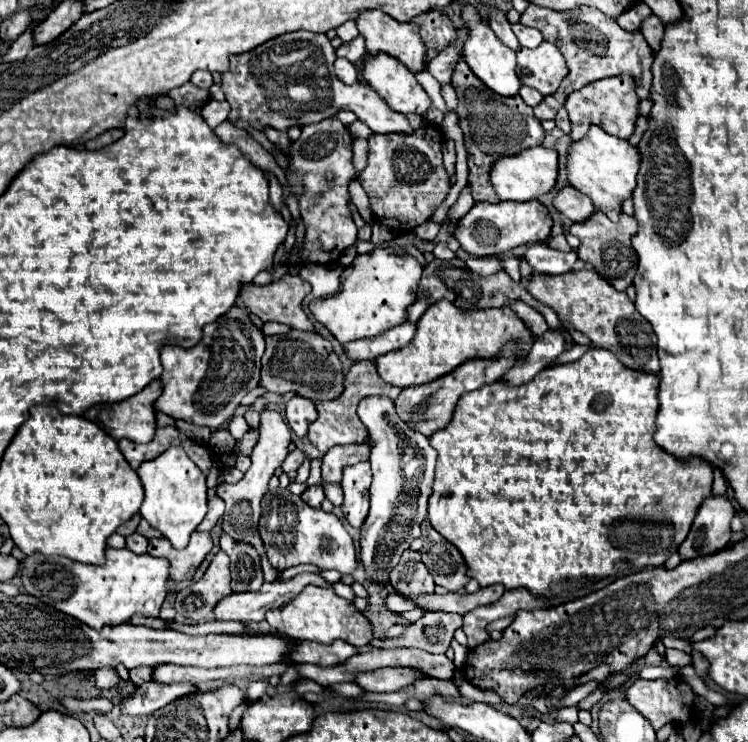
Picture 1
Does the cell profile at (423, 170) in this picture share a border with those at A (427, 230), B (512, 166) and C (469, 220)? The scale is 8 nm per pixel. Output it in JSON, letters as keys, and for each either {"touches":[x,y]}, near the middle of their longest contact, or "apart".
{"A":{"touches":[421,223]},"B":"apart","C":"apart"}

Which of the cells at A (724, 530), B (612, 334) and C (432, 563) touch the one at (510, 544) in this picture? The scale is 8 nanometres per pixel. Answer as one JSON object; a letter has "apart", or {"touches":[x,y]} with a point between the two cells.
{"A":{"touches":[692,521]},"B":{"touches":[622,362]},"C":{"touches":[455,548]}}

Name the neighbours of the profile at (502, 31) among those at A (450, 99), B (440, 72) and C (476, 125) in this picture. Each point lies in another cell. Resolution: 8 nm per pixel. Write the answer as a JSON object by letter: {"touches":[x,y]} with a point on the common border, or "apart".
{"A":"apart","B":"apart","C":"apart"}

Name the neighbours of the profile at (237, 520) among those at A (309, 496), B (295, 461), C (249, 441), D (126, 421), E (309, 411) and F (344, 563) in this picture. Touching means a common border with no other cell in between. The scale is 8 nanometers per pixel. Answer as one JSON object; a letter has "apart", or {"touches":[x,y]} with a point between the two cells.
{"A":"apart","B":{"touches":[284,458]},"C":{"touches":[255,443]},"D":"apart","E":{"touches":[288,425]},"F":{"touches":[260,536]}}

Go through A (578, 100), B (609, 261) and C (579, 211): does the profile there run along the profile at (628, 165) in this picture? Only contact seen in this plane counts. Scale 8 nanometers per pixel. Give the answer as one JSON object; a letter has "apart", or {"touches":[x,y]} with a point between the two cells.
{"A":{"touches":[602,129]},"B":{"touches":[602,211]},"C":{"touches":[585,194]}}

